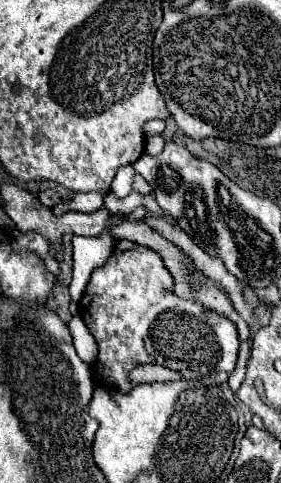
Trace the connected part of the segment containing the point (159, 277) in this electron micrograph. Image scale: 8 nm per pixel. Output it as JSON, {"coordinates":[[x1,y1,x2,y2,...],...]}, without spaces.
{"coordinates":[[126,239,116,241,114,253,108,259,108,263,92,271,86,291,78,301,78,313,98,343,100,353,94,367,102,385,114,387,118,391,130,391,132,383,128,381,128,373,138,363,170,365,170,369,176,369,176,371,192,369,204,375,216,373,216,371,226,371,226,373,234,371,236,357,238,357,236,325,224,315,218,315,216,311,206,309,202,303,194,299,178,297,172,289,174,289,174,279,166,269,162,257,148,247,142,247]]}

